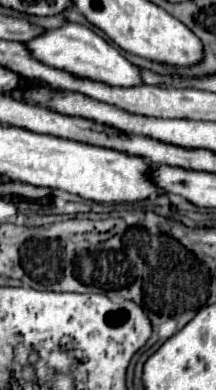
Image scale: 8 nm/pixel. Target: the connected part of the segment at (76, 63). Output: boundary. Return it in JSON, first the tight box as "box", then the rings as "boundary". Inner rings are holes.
{"box":[27,24,141,86],"boundary":[[[65,24],[65,26],[57,28],[57,30],[47,30],[41,38],[29,40],[27,46],[29,46],[29,52],[37,60],[41,60],[41,62],[45,62],[45,64],[49,64],[53,68],[69,70],[75,76],[101,80],[101,82],[107,82],[111,86],[135,86],[135,84],[141,84],[141,76],[137,74],[137,66],[127,62],[111,44],[107,44],[101,36],[97,36],[87,26]]]}

